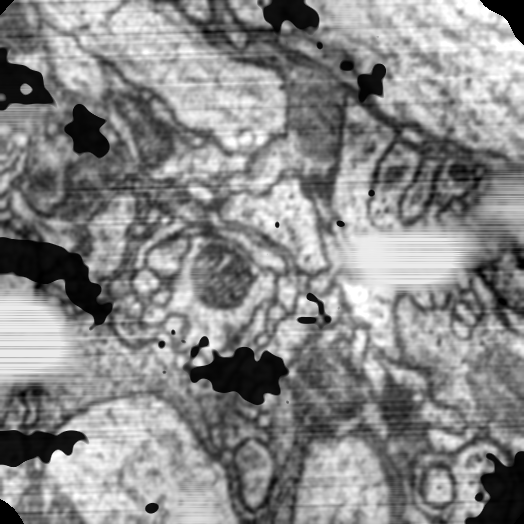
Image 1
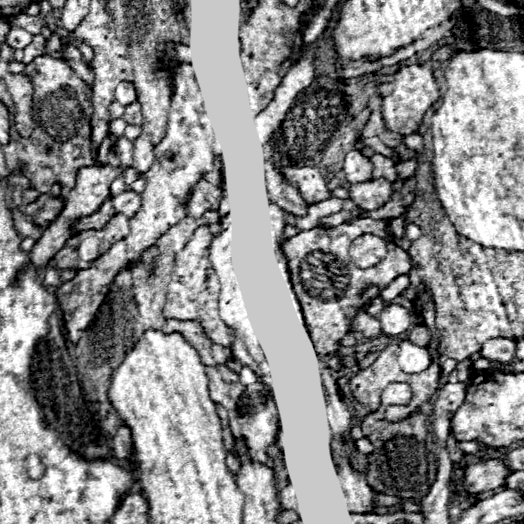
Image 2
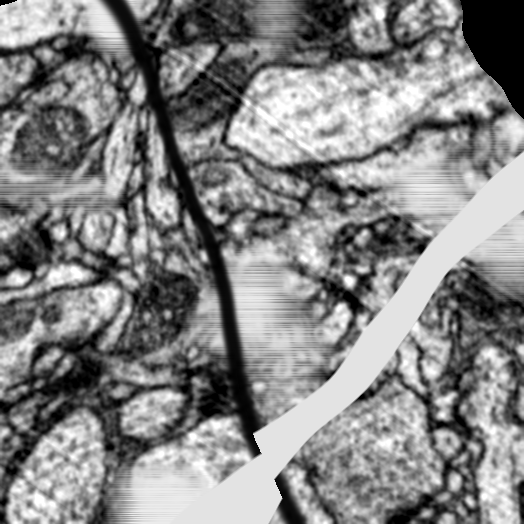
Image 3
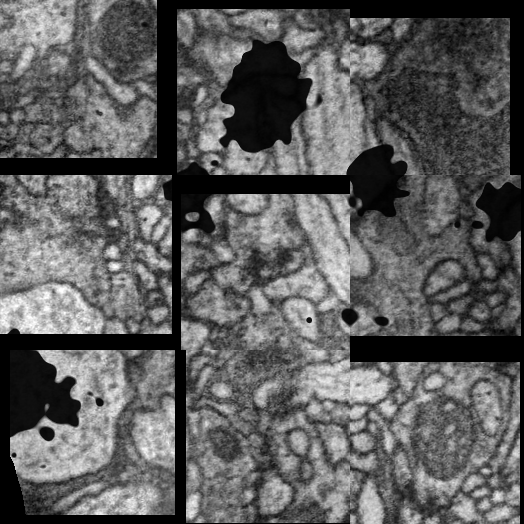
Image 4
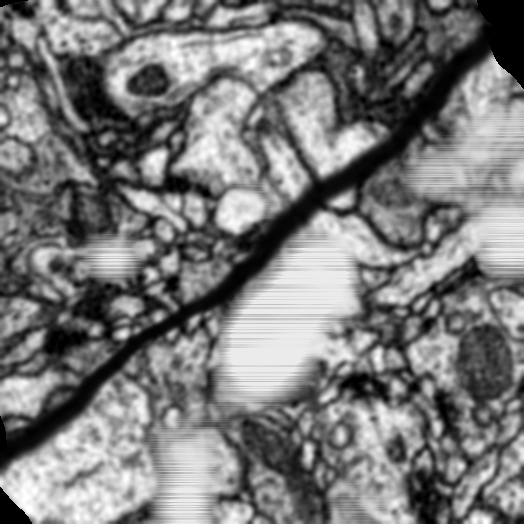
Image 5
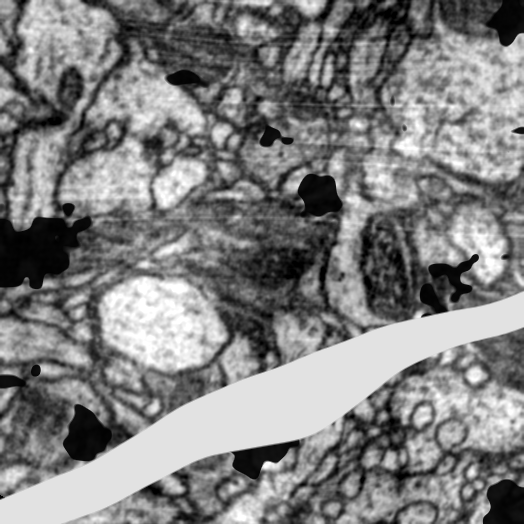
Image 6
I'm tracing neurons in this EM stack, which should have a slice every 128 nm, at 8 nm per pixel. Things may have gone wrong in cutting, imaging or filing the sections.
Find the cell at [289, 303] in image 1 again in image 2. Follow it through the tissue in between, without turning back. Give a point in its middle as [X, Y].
[225, 249]

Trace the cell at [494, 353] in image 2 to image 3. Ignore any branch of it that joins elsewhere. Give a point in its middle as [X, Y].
[448, 440]

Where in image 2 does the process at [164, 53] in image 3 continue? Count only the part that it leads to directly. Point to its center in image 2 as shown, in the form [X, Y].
[270, 36]

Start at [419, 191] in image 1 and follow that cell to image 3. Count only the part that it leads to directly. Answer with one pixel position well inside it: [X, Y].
[163, 202]

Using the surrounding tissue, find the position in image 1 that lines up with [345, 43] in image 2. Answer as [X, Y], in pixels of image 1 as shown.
[348, 471]

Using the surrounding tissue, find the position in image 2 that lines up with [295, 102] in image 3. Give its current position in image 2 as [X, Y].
[149, 391]

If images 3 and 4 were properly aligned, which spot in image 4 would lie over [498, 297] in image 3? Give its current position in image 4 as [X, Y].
[122, 36]

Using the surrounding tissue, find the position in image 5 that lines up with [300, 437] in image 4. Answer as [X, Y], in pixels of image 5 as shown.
[324, 412]

